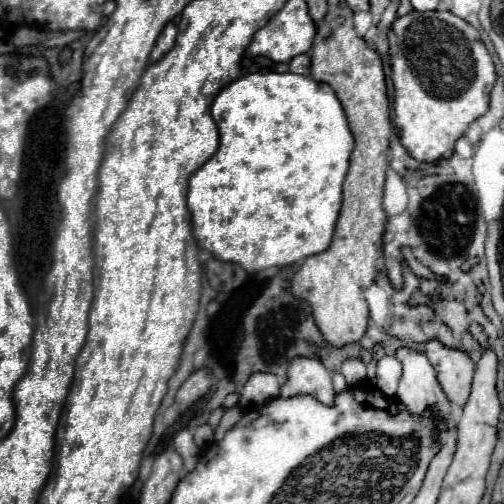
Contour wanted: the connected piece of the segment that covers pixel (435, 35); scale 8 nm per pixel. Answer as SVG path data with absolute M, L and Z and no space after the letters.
M448 10L400 16L390 32L393 124L402 146L420 162L450 158L454 142L468 124L488 110L488 96L496 82L492 56L478 38L478 30Z

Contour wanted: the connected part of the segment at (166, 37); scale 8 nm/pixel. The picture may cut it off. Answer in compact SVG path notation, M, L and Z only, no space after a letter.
M170 22L170 24L162 30L162 34L158 36L156 46L154 46L152 54L150 54L150 62L158 62L158 60L172 48L172 44L176 42L176 34L178 34L178 30L176 30L176 26Z

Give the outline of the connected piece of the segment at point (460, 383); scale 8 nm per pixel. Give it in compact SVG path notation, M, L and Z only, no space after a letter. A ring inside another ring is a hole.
M438 340L426 342L426 356L436 370L436 378L448 400L452 404L464 406L468 402L476 370L470 356L460 350L450 350Z

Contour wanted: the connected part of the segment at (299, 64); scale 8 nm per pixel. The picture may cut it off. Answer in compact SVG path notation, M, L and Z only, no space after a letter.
M306 54L296 56L296 58L290 62L290 72L292 72L292 74L308 76L308 74L310 74L310 58L308 58Z

